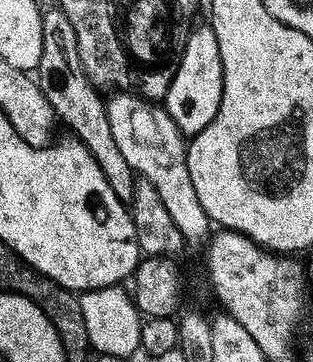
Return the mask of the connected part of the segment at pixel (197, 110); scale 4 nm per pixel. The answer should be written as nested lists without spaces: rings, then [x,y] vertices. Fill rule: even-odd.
[[[196,24],[187,34],[187,43],[183,48],[183,57],[175,65],[175,73],[169,83],[169,91],[165,98],[167,114],[177,123],[177,127],[183,132],[184,138],[195,137],[217,115],[223,98],[223,64],[221,63],[221,51],[219,40],[215,30],[210,24]]]

